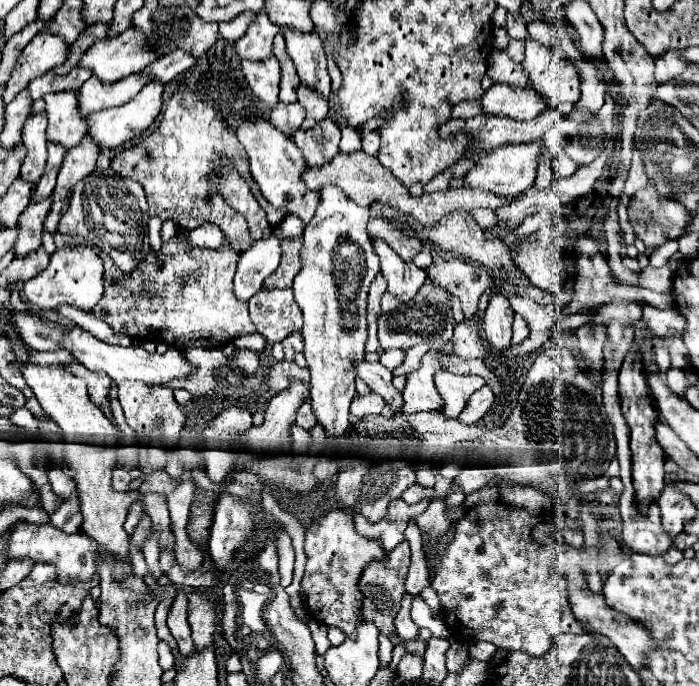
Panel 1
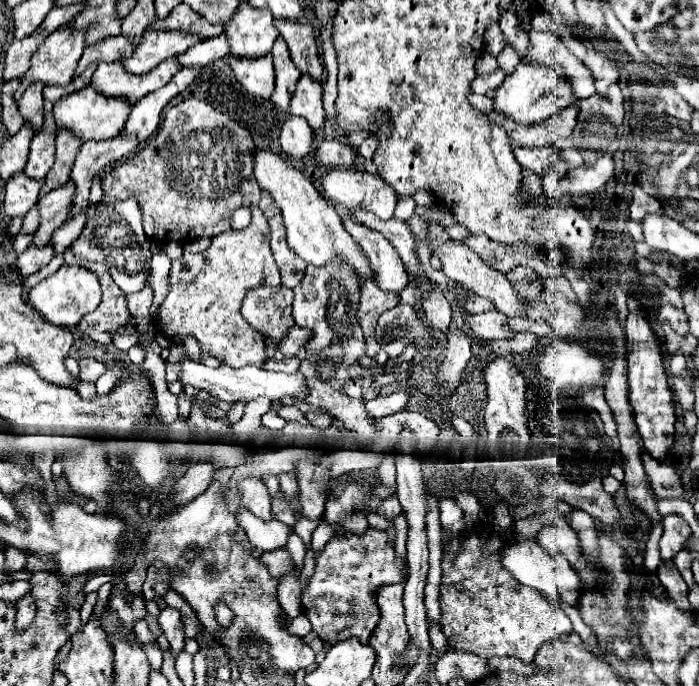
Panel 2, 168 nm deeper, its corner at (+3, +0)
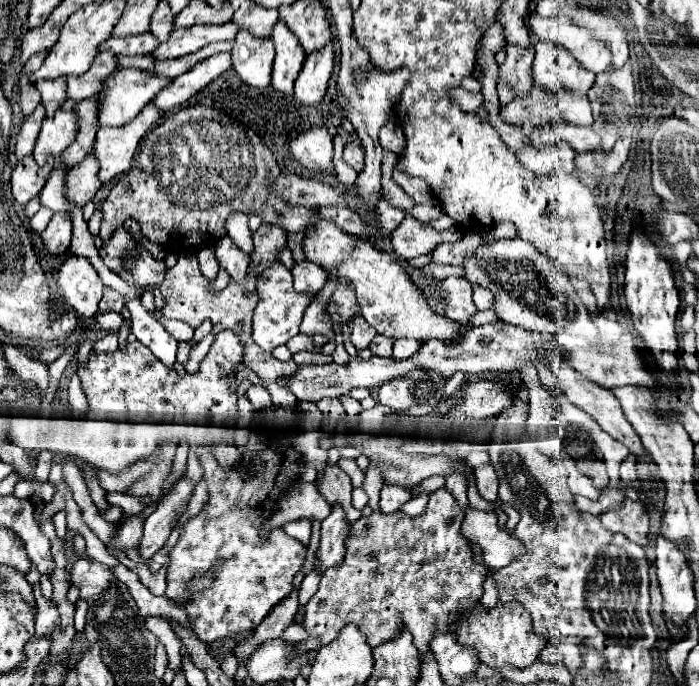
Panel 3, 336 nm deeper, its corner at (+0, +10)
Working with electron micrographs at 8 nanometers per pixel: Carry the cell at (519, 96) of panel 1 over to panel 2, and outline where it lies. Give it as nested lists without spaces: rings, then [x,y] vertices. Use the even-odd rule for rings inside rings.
[[[524,61],[494,91],[494,111],[506,115],[508,119],[514,119],[520,125],[540,123],[572,103],[574,103],[574,95],[572,95],[572,89],[564,75],[558,75],[556,71],[552,71],[544,65],[530,65]]]

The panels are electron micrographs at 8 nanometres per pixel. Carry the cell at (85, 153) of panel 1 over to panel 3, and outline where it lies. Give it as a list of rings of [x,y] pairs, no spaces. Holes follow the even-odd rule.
[[[149,103],[135,117],[135,121],[131,121],[123,127],[99,127],[93,155],[99,159],[99,165],[101,165],[99,173],[101,173],[103,183],[107,183],[115,175],[127,173],[127,169],[131,169],[131,161],[133,161],[133,155],[137,151],[141,137],[161,117],[163,117],[163,111],[159,111],[155,105]]]

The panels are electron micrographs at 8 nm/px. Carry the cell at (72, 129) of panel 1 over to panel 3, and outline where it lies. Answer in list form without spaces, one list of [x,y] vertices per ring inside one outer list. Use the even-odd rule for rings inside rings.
[[[121,69],[107,81],[107,91],[101,93],[99,125],[121,127],[135,119],[141,109],[157,97],[173,79],[153,75],[141,69]]]

